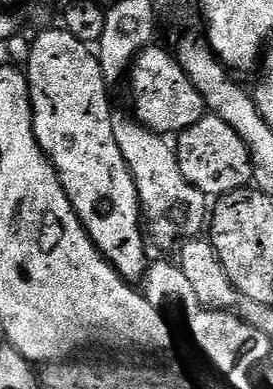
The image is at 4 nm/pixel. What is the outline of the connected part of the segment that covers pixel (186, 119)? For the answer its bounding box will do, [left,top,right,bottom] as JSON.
[129,48,204,135]

